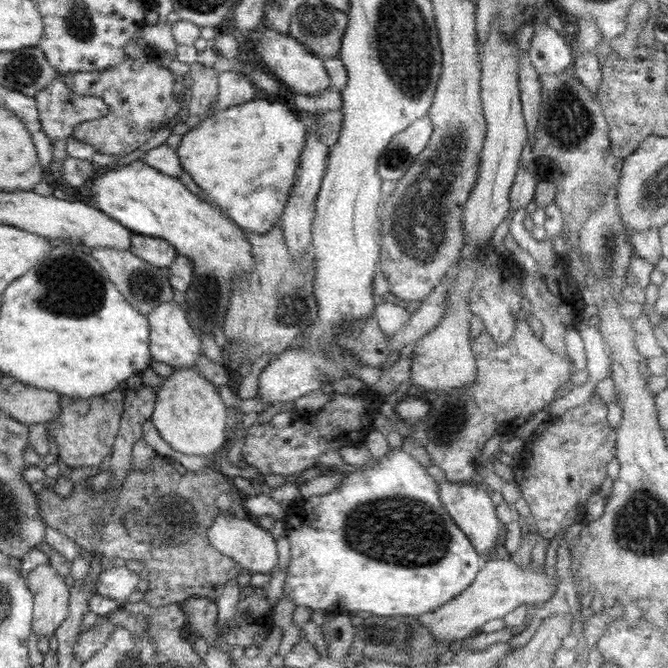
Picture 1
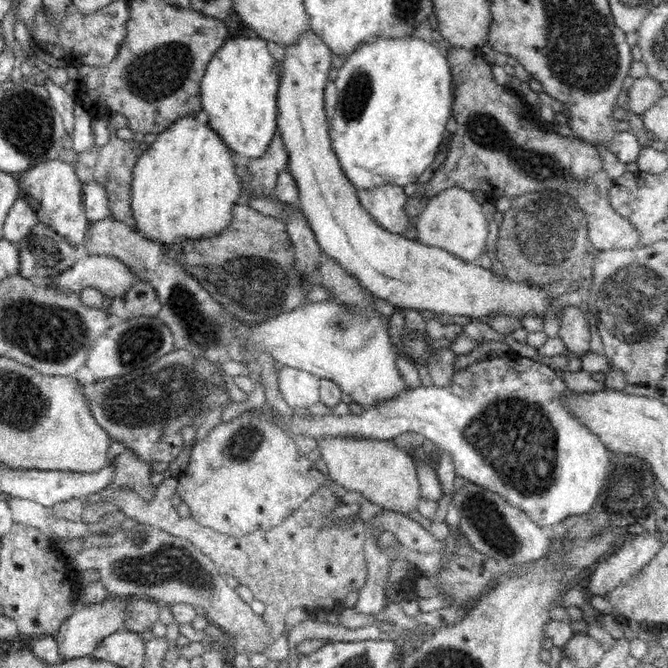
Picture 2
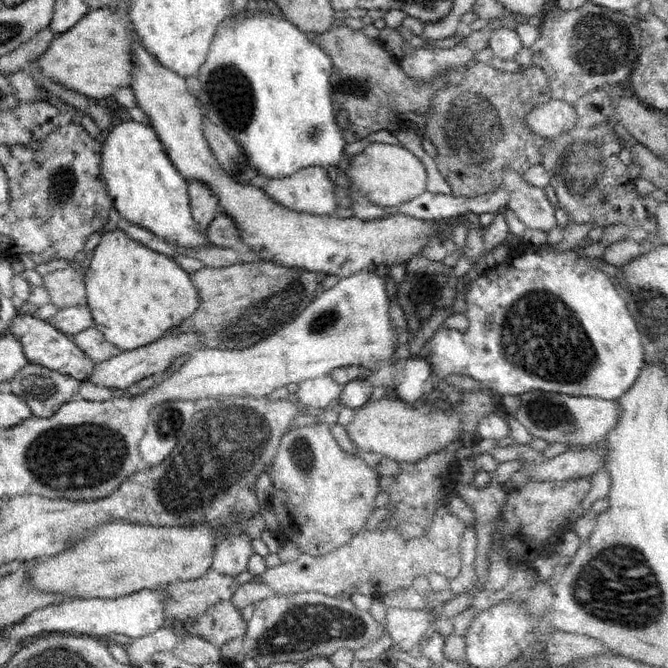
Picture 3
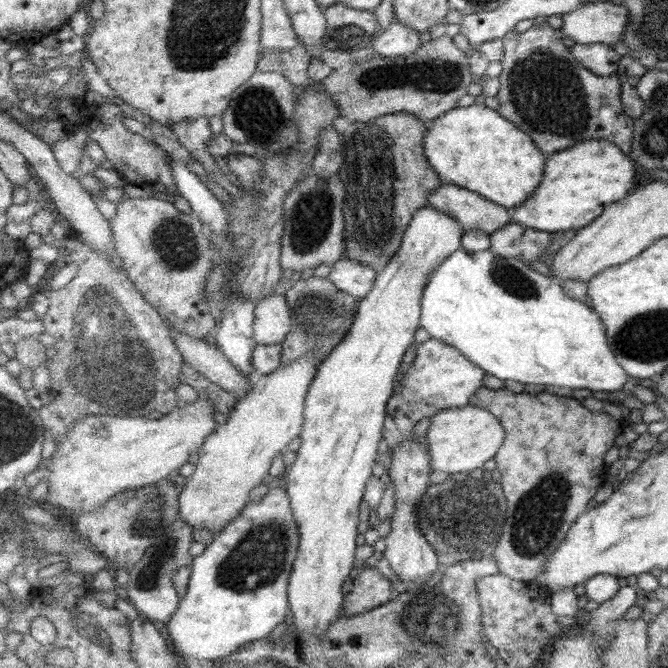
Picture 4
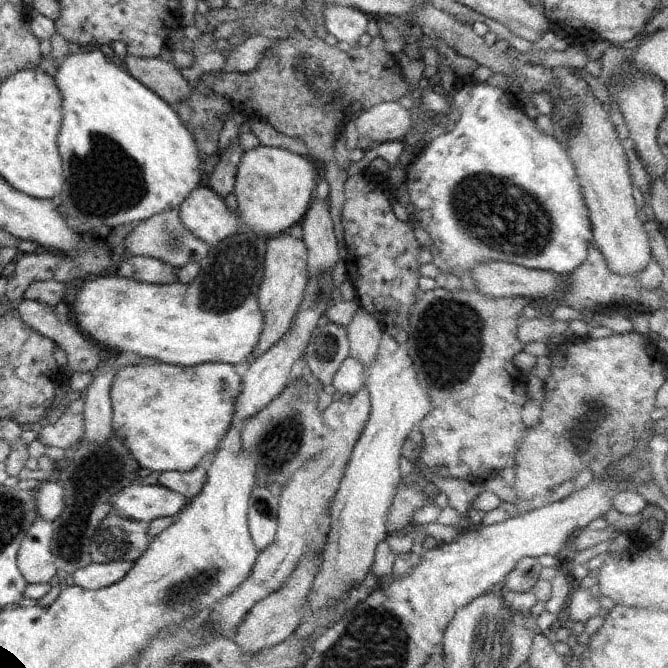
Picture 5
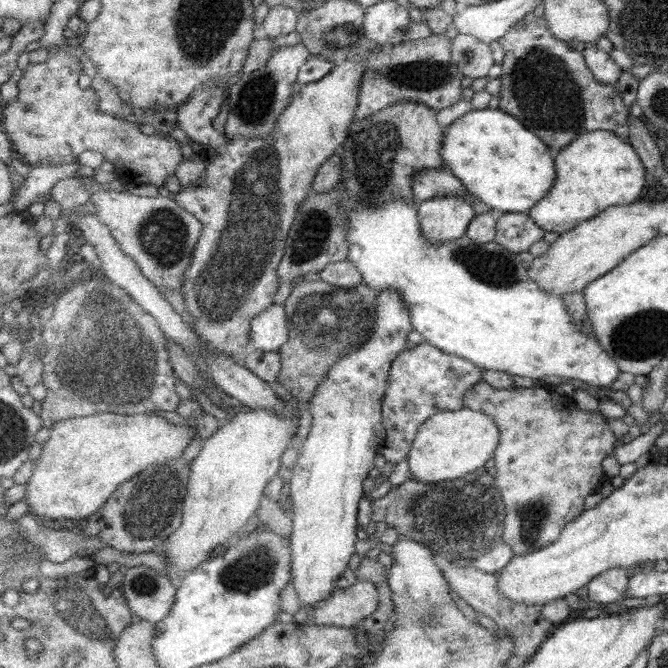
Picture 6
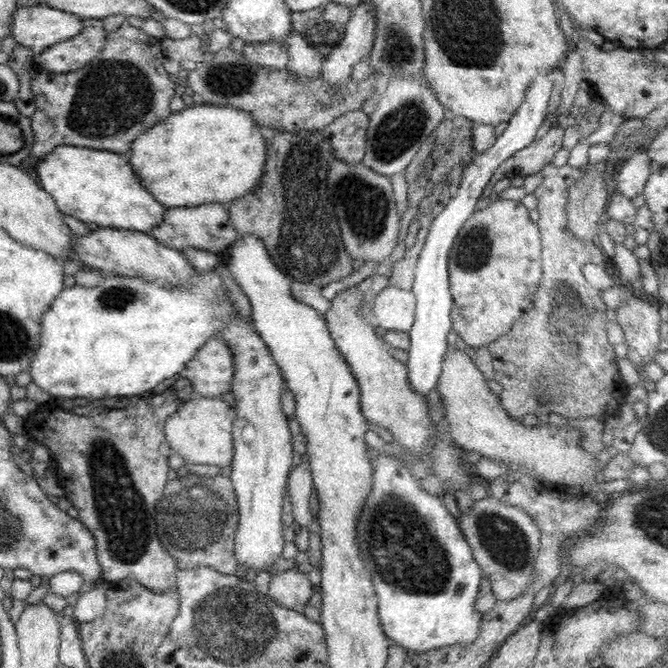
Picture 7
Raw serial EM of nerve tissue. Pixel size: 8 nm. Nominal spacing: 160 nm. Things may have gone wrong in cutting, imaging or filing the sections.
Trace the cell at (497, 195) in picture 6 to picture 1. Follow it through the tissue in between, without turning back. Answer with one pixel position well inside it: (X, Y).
(242, 158)

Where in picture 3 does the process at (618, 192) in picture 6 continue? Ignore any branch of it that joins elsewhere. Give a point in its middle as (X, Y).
(142, 183)

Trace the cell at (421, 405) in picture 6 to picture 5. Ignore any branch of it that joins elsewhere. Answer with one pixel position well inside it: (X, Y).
(203, 212)

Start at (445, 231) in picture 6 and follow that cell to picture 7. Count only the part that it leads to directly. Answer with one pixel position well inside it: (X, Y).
(326, 402)

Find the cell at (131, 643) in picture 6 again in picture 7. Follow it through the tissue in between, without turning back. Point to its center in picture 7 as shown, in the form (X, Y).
(510, 662)

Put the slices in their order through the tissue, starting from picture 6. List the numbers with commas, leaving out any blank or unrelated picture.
6, 4, 7, 2, 3, 1, 5

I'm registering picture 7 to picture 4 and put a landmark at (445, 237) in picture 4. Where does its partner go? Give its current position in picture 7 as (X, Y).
(227, 247)

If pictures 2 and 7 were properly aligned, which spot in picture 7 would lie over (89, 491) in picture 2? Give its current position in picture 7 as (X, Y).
(533, 125)

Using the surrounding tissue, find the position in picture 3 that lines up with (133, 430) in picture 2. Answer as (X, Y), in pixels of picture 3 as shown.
(202, 512)

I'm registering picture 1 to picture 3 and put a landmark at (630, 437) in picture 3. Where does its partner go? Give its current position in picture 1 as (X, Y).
(515, 573)

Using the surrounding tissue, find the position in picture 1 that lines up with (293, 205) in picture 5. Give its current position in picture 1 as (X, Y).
(213, 405)

